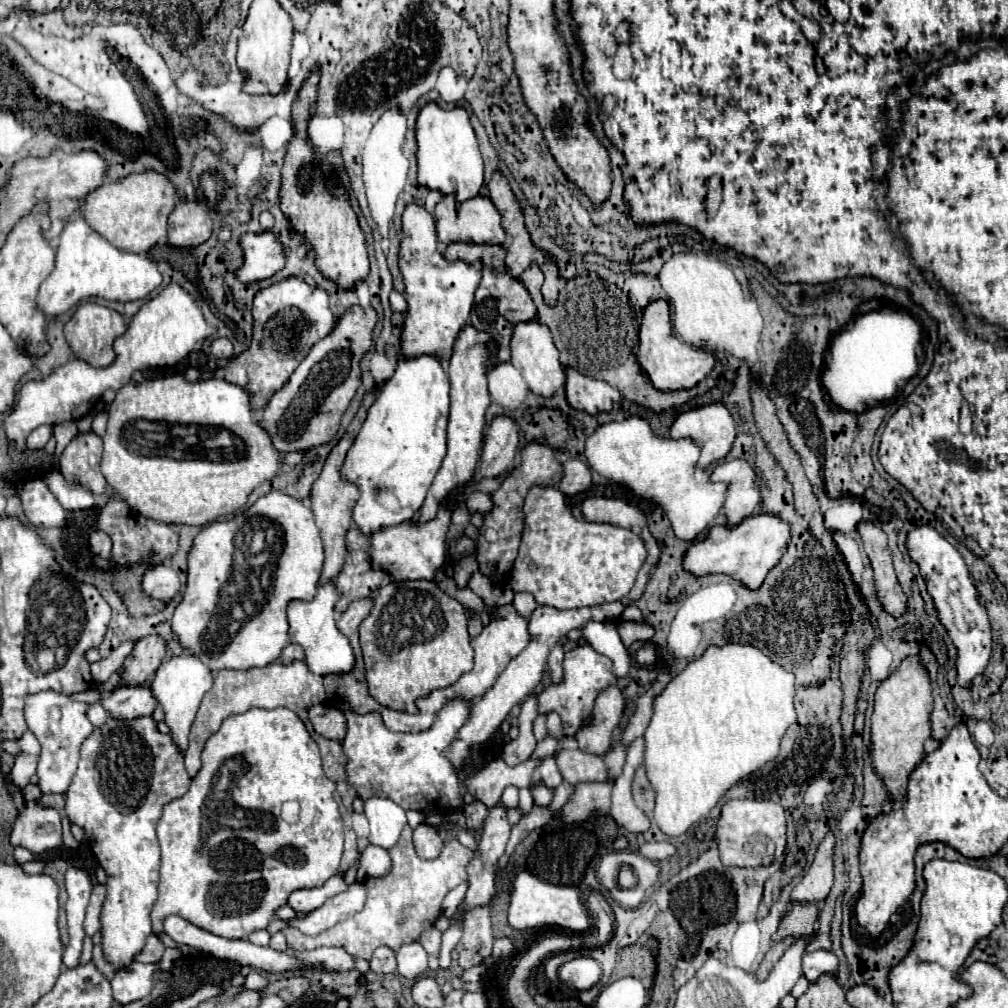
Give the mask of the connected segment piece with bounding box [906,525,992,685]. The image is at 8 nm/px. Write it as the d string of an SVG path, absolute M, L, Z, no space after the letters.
M920 525L906 537L910 557L920 565L920 573L928 585L928 593L934 597L940 623L948 629L950 639L958 649L958 683L970 685L978 675L984 673L992 653L992 627L986 607L980 603L970 569L960 551L948 543L934 527Z

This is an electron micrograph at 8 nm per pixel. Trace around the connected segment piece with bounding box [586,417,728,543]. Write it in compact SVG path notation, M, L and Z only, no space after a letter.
M628 417L624 421L600 425L586 441L586 457L600 475L662 505L676 537L686 543L706 535L708 527L724 507L728 485L710 481L708 471L696 465L700 447L692 439L656 435L644 417Z

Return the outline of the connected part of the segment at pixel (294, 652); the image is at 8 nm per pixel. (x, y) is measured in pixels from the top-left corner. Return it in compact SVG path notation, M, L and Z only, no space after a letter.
M290 643L290 645L284 647L284 651L282 651L282 663L288 665L288 663L292 663L292 661L296 661L296 659L304 659L304 649L302 649L300 645Z

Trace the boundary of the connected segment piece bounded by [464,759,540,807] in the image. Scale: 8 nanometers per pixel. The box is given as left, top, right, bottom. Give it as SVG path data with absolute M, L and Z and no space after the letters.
M496 759L496 761L490 761L484 769L478 769L472 775L468 775L464 779L464 787L474 799L482 801L488 807L494 807L508 785L530 787L532 771L536 765L540 765L540 761L528 759L520 765L510 767L502 759Z

